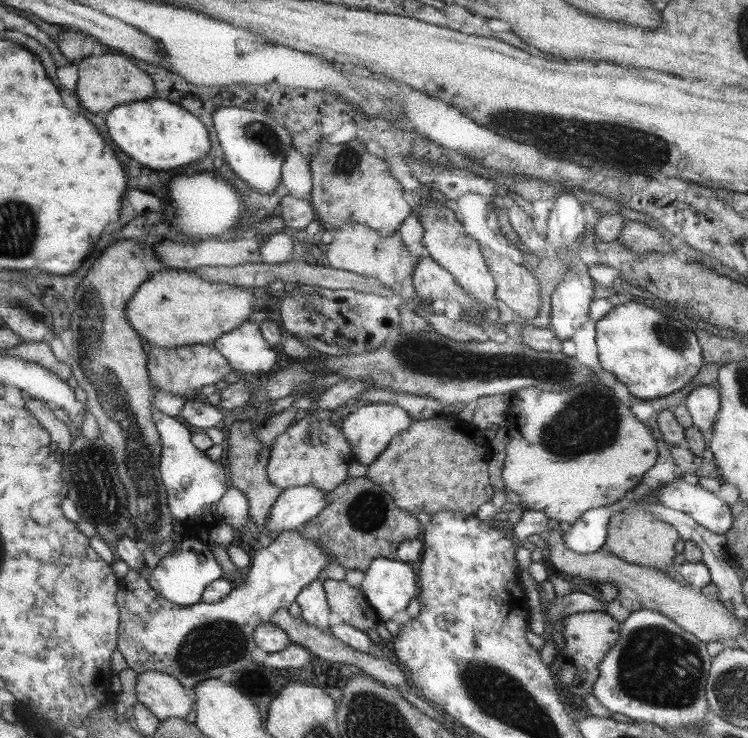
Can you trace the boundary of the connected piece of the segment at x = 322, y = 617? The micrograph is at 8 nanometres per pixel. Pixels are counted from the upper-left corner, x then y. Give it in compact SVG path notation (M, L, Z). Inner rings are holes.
M322 579L320 581L312 581L308 584L300 592L297 601L301 608L303 620L306 620L310 625L319 628L321 631L330 633L328 616L331 610Z

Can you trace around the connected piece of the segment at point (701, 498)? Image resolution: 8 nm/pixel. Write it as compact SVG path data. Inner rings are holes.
M674 477L672 482L656 489L656 492L662 505L690 515L714 534L724 535L732 526L730 505L702 487L695 478Z

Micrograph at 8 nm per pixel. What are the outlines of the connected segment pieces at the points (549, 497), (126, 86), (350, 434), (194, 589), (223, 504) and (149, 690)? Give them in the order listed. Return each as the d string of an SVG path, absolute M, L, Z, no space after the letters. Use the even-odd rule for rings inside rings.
M593 378L592 381L580 387L566 389L564 391L548 391L542 390L540 387L520 389L518 391L518 401L514 408L509 408L506 413L506 424L508 437L510 441L506 446L506 458L502 468L502 480L512 492L518 494L522 507L525 510L542 510L544 514L556 522L566 522L566 524L574 525L587 510L600 508L602 506L610 506L614 502L625 501L626 492L630 492L640 484L642 476L656 464L658 460L658 450L656 450L656 442L650 436L648 428L636 420L636 416L630 412L630 408L626 404L622 404L614 392L612 392L612 406L610 406L610 388L602 385L598 378Z
M106 53L100 56L96 54L84 57L76 66L78 67L78 82L76 92L82 102L82 106L92 112L110 112L110 110L122 104L148 100L154 96L153 78L146 71L140 69L139 64L134 66L130 60L116 56L116 53Z
M372 403L350 413L342 421L342 429L353 447L353 454L357 456L356 460L360 464L371 465L387 450L391 440L398 433L408 429L410 424L412 424L412 418L408 416L408 411L400 408L396 403Z
M180 538L174 541L174 549L165 557L158 558L156 568L147 576L146 582L159 591L164 598L180 606L193 606L203 600L204 590L212 582L223 578L222 567L214 559L207 542Z
M230 488L218 502L218 515L220 521L242 530L251 520L248 498L237 488Z
M154 671L138 675L136 696L161 722L168 718L186 719L193 704L178 679Z

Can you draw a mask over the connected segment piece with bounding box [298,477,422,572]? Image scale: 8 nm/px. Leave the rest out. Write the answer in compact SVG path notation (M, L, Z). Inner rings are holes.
M349 477L342 485L327 492L324 499L326 499L326 508L311 521L300 526L298 531L302 537L316 541L330 555L330 560L340 563L347 571L360 569L365 572L375 558L397 560L399 546L404 541L417 539L418 534L422 532L422 526L416 516L396 505L395 499L383 487L366 477Z

